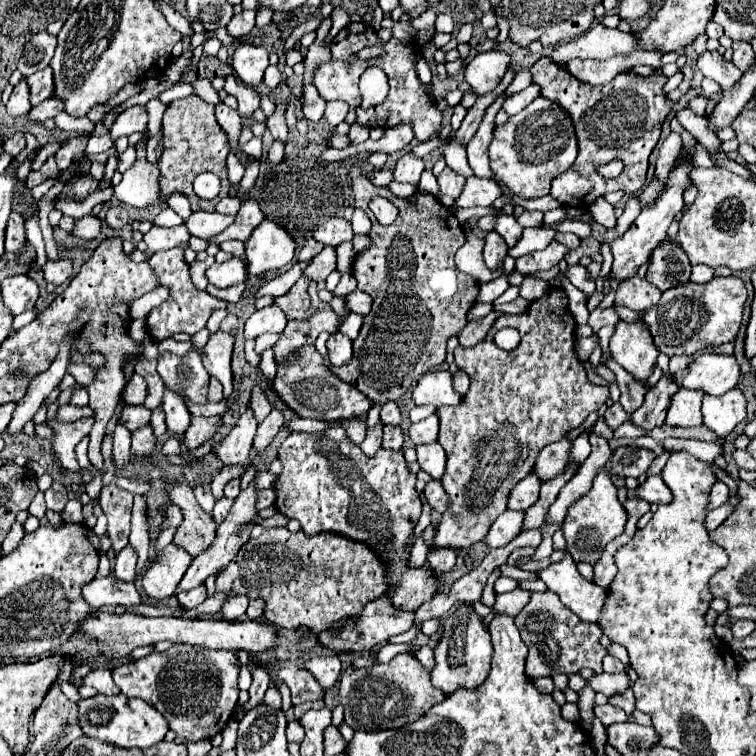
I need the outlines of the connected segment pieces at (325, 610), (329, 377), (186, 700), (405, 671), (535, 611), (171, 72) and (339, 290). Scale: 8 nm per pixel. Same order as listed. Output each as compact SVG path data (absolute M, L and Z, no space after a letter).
M269 528L263 530L259 538L251 538L241 546L237 556L229 562L229 566L217 576L217 590L213 598L203 602L197 612L199 614L215 614L221 610L223 602L229 596L245 594L247 598L265 600L265 618L267 622L295 630L299 626L307 628L313 634L323 632L327 626L341 618L357 616L367 602L379 598L385 592L385 568L381 568L381 560L361 542L349 540L339 534L323 532L315 536L303 536L303 532L291 534L287 528Z
M309 344L309 348L301 348L301 352L297 354L297 364L277 364L277 374L271 382L271 388L301 418L317 418L327 422L351 420L367 414L373 404L357 388L349 386L331 370L327 370L323 356L315 350L313 344Z
M173 644L167 652L153 652L127 666L115 668L113 680L121 688L121 694L141 698L161 712L177 736L197 742L213 738L233 716L233 708L239 700L239 668L235 662L237 652L201 650L187 644Z
M405 652L397 654L389 664L377 664L363 670L347 668L341 676L339 698L345 708L345 722L353 730L377 732L401 728L419 720L433 704L445 700L445 694L431 686L429 672L421 662L413 654Z
M549 590L541 594L531 594L529 604L515 616L515 624L521 634L521 640L529 650L525 672L531 680L541 676L573 674L583 668L589 668L595 674L601 672L601 660L607 654L607 650L599 644L601 628L593 622L579 620L569 608L561 604L557 594Z
M184 36L182 38L183 54L173 62L165 71L165 75L170 81L180 81L183 76L184 69L189 65L193 56L190 48L191 37Z
M347 272L342 275L337 287L333 293L335 296L345 296L349 292L357 289L357 281L351 272Z

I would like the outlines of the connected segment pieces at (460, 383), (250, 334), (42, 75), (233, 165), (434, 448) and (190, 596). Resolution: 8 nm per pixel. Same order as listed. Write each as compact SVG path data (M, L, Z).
M461 370L453 372L453 388L455 388L455 392L459 392L459 396L463 396L469 390L469 376Z
M277 304L265 306L249 316L245 324L245 338L257 338L263 332L283 332L285 324L287 316L285 312L281 312L281 308L277 308Z
M43 68L41 72L37 72L25 80L31 90L31 104L33 106L51 98L51 94L53 94L53 70L51 68Z
M232 150L229 151L226 164L230 184L238 184L243 177L244 168Z
M433 442L433 444L423 444L417 446L417 458L419 458L419 466L421 470L425 470L427 474L431 474L431 478L439 480L445 472L445 450Z
M201 584L201 586L197 586L197 588L189 590L189 592L181 592L181 594L177 596L179 606L181 606L183 610L193 610L193 608L197 608L205 598L207 598L205 584Z

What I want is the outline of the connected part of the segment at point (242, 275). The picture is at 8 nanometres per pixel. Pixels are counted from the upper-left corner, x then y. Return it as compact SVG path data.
M231 258L223 264L213 264L207 272L205 272L209 284L213 284L215 288L229 288L235 286L239 282L247 280L247 270L245 270L245 262L241 258Z

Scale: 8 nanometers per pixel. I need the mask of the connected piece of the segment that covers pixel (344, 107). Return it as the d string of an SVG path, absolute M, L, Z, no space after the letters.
M330 101L327 102L324 117L328 124L335 128L338 124L343 122L349 111L349 106L344 101Z

